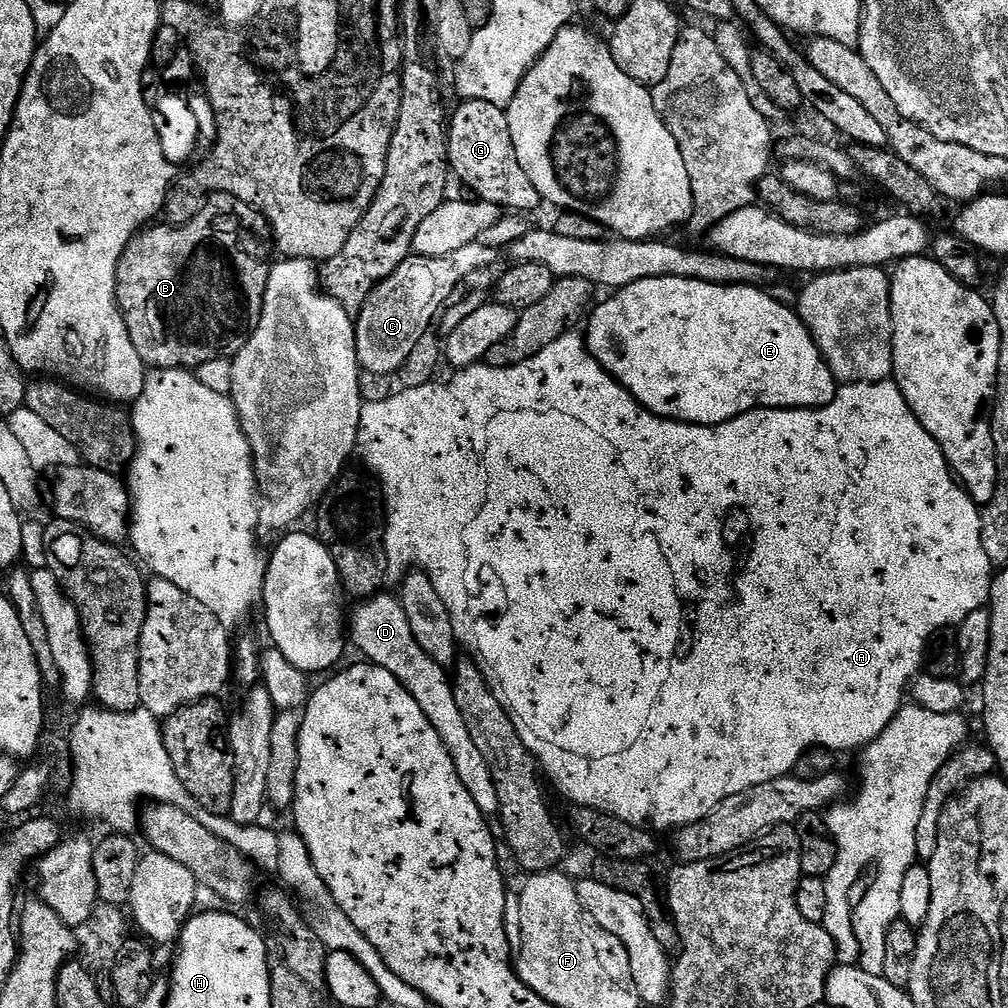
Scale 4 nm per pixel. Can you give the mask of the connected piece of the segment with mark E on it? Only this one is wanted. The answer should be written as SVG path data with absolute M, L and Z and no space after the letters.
M646 278L642 282L634 282L630 286L613 291L609 295L612 297L605 304L595 305L587 321L589 324L586 343L593 358L626 388L643 408L649 408L654 415L667 420L680 420L683 424L701 424L711 428L713 424L733 420L742 414L753 412L756 408L824 408L836 396L836 377L799 315L793 309L791 312L782 301L767 296L762 289L763 287L751 284L711 284L690 278Z

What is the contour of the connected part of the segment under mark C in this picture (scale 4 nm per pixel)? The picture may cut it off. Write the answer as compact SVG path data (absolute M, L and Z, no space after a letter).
M477 242L470 246L462 246L462 250L454 250L454 254L413 254L404 260L402 266L398 266L398 270L394 270L394 274L390 274L390 278L382 281L368 296L368 301L361 306L355 317L356 353L361 369L365 373L373 372L376 376L399 373L406 358L415 356L416 349L421 347L423 340L420 339L427 334L428 327L435 320L437 323L446 305L457 295L456 287L467 276L474 275L479 268L490 267L496 256L497 249L487 248Z

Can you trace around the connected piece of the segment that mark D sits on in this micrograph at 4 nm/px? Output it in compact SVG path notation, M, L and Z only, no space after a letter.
M377 594L361 599L357 603L360 605L353 612L351 609L351 643L352 640L356 643L356 648L364 655L361 657L365 661L377 664L382 670L390 670L390 674L394 674L394 678L398 678L398 682L402 682L402 686L406 686L406 690L410 690L414 702L418 702L418 706L422 706L422 714L426 714L426 718L430 718L430 726L434 726L434 730L438 730L438 738L442 738L442 742L462 778L462 786L466 786L466 790L470 790L470 798L474 798L474 806L478 806L478 810L486 818L495 817L500 811L500 799L498 798L498 790L494 786L492 767L488 765L488 759L478 746L472 728L466 726L466 718L462 714L462 710L458 710L458 702L454 698L453 681L446 669L436 662L430 654L426 654L426 650L422 650L422 646L418 644L418 638L414 638L414 630L410 630L410 621L406 618L406 610L400 605L399 599L395 595L388 595Z

